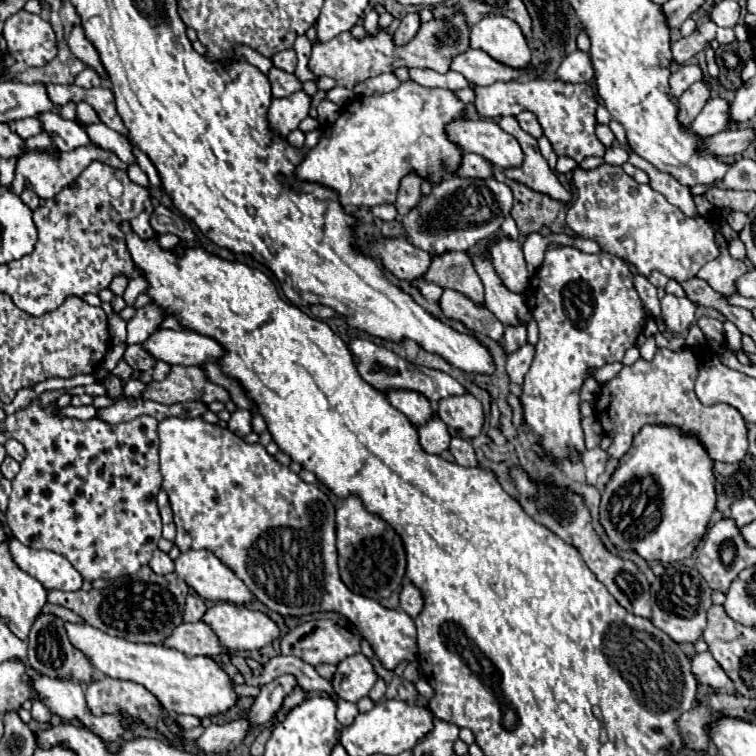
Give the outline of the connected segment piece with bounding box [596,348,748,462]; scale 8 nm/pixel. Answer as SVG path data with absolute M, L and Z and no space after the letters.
M660 348L652 360L640 358L632 366L624 366L614 380L602 384L602 394L596 402L596 416L602 422L604 434L610 434L614 438L614 444L608 448L610 458L624 456L624 452L630 448L634 434L638 434L644 424L674 424L674 426L684 428L686 432L698 434L712 460L716 460L716 462L740 462L740 460L744 460L744 456L748 452L744 418L740 416L740 412L736 412L736 408L732 408L728 404L714 404L714 406L700 404L696 394L694 394L696 376L698 376L698 358L692 350L686 348L686 350L672 352L670 348Z

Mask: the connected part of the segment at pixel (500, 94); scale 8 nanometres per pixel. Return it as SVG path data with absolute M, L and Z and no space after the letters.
M512 80L492 86L476 86L476 110L482 116L516 116L524 110L536 114L544 136L550 140L558 156L568 156L580 164L589 156L603 157L606 147L596 138L596 108L598 100L590 84L564 84L562 80Z

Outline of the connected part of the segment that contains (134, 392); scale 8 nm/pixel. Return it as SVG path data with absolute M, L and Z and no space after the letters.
M130 378L130 380L124 384L124 396L126 396L126 398L138 398L138 396L142 394L142 390L144 390L144 384L142 384L140 380Z

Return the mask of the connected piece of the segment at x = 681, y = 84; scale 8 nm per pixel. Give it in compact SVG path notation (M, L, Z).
M682 64L670 78L670 90L674 96L680 96L690 84L704 78L704 72L698 64Z

